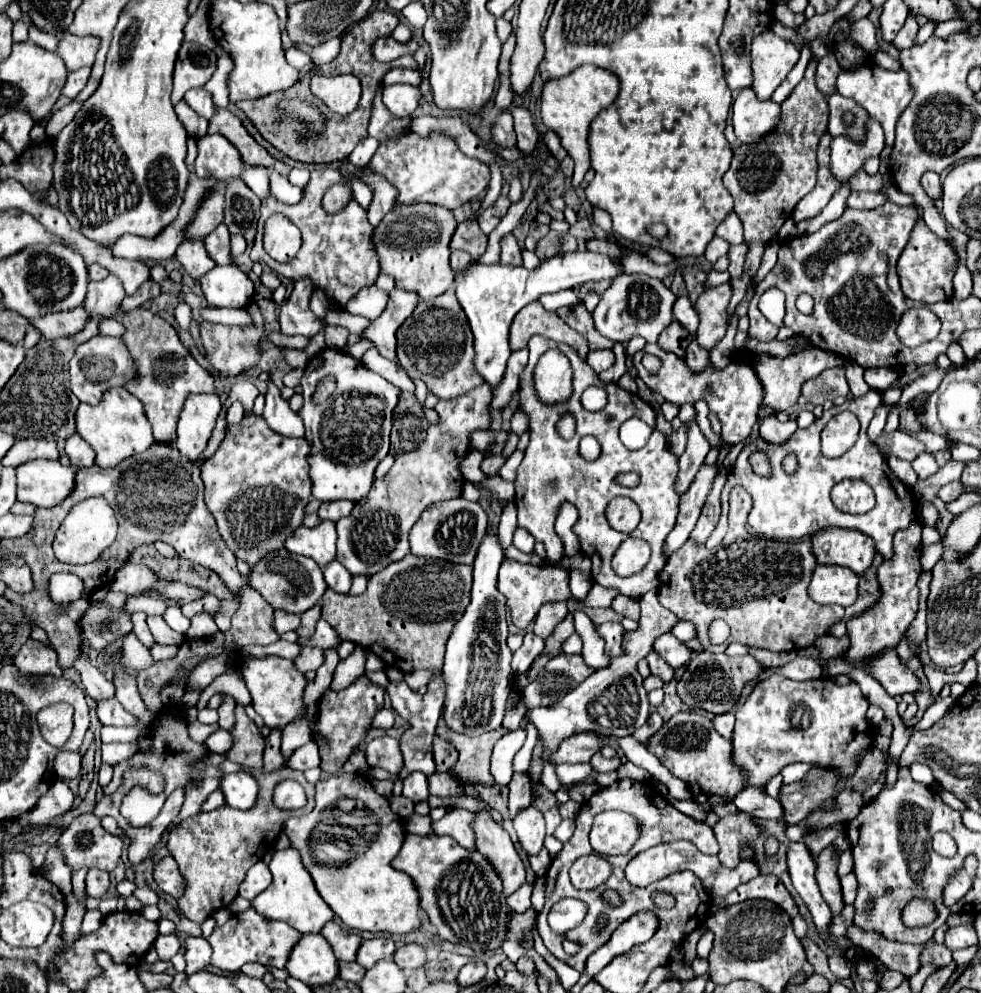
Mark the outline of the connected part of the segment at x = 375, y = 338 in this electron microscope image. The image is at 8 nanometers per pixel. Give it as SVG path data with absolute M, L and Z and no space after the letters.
M402 289L390 291L388 305L386 305L384 313L378 319L374 319L360 335L350 334L348 344L351 345L362 341L362 339L368 339L368 341L374 343L374 347L378 349L378 353L382 357L398 363L398 357L396 357L396 331L406 321L406 317L410 317L416 303L418 303L418 297L414 293L402 291Z

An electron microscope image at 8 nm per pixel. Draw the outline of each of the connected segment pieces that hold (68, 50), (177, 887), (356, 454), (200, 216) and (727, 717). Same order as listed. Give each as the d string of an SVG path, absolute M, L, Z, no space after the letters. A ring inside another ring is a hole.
M66 33L58 43L58 55L64 59L68 71L76 71L80 67L92 67L96 51L98 51L98 39L94 37L76 37Z
M166 857L160 863L156 863L156 867L154 867L154 879L156 879L158 887L164 893L172 895L174 899L182 897L186 881L184 881L182 873L178 871L178 865L176 865L176 861L172 857Z
M324 349L316 353L302 377L304 389L304 407L300 417L306 427L306 441L310 443L310 481L312 495L318 501L336 501L350 499L360 501L368 495L376 465L388 455L390 429L392 429L392 411L398 405L400 389L382 379L380 375L368 371L360 361L348 357L340 349ZM324 377L334 377L334 393L322 401L314 403L316 385Z
M212 193L202 207L198 209L194 221L186 229L186 237L206 237L210 231L214 231L220 223L224 221L224 195L222 193Z
M734 713L718 715L718 717L714 719L714 727L716 727L716 731L718 731L724 739L732 741L732 731L734 731Z

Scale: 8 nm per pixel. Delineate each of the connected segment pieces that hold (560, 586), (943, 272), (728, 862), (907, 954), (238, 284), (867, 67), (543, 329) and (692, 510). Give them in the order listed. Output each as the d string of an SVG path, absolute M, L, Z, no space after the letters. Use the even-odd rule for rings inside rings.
M504 559L500 565L500 573L498 573L498 591L506 597L506 607L510 609L510 617L512 623L518 629L526 629L532 619L536 617L542 601L556 601L556 599L574 599L568 587L568 571L564 571L562 567L552 567L552 565L522 565L518 561L512 559ZM538 599L538 601L532 601Z
M918 217L916 227L912 229L910 241L906 249L902 251L898 259L898 275L902 291L908 299L922 301L922 303L936 303L946 301L952 297L952 277L958 267L958 253L954 245L946 239L936 237L924 223L922 217Z
M746 813L722 817L714 825L714 835L720 845L718 859L724 867L734 869L740 863L740 845L750 845L760 835L758 825L752 823L752 817Z
M850 925L850 929L848 929L848 937L856 943L856 947L860 947L866 953L870 953L872 957L880 959L888 969L900 971L906 977L916 975L918 969L922 967L920 955L924 951L924 945L902 945L902 943L886 941L884 937L880 937L876 933L866 935L866 933L858 931L854 925Z
M216 265L202 275L200 287L210 307L234 307L242 309L254 295L252 281L234 265Z
M860 63L854 69L840 69L838 75L838 93L844 97L852 97L856 103L860 103L876 121L880 121L884 133L886 133L886 145L894 145L894 127L898 121L898 115L910 105L910 99L914 95L906 71L888 71L876 63Z
M540 301L526 305L514 317L510 329L510 347L512 349L526 347L532 335L544 335L554 341L564 341L570 347L574 347L582 359L586 359L586 351L588 351L586 339L580 333L576 333L572 327L568 327L556 313L546 311Z
M704 465L700 469L700 483L692 483L690 489L686 491L686 495L680 497L680 513L676 519L676 527L666 539L666 553L668 555L674 553L674 549L682 547L682 543L686 543L686 539L690 537L690 531L694 529L694 523L700 515L700 509L706 501L706 495L710 491L714 477L716 477L716 465L712 465L712 467Z

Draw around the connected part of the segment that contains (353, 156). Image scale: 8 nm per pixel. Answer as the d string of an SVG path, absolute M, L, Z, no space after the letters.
M366 137L362 143L358 143L358 147L350 153L350 157L348 157L348 161L352 163L352 165L356 165L356 167L364 167L370 159L372 159L372 155L374 155L374 151L378 149L378 141L374 139L374 137Z

